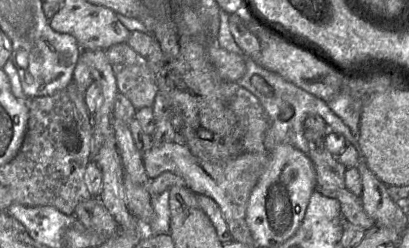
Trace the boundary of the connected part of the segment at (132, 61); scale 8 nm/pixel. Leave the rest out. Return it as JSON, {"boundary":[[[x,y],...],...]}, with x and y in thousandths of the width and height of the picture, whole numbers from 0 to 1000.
{"boundary":[[[311,173],[281,177],[257,206],[289,371],[308,387],[333,444],[372,435],[386,355],[359,242]]]}

